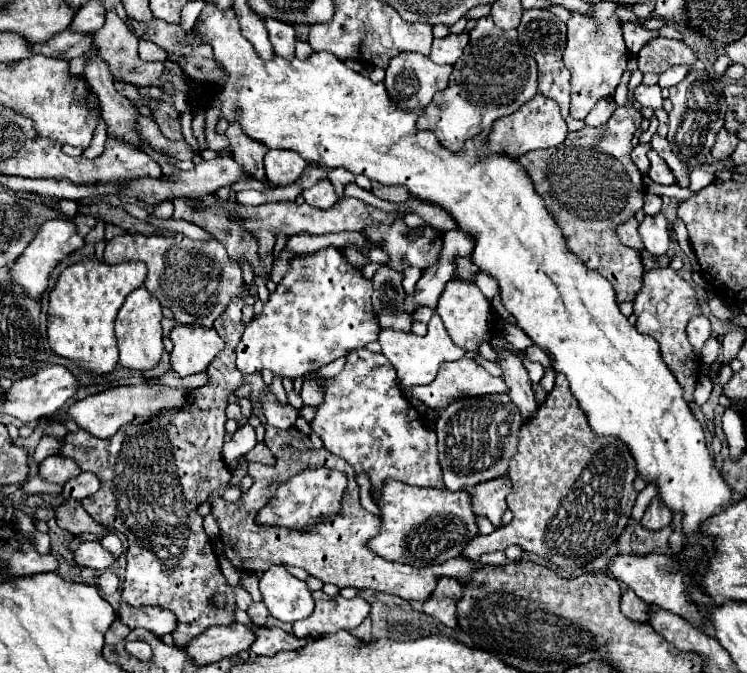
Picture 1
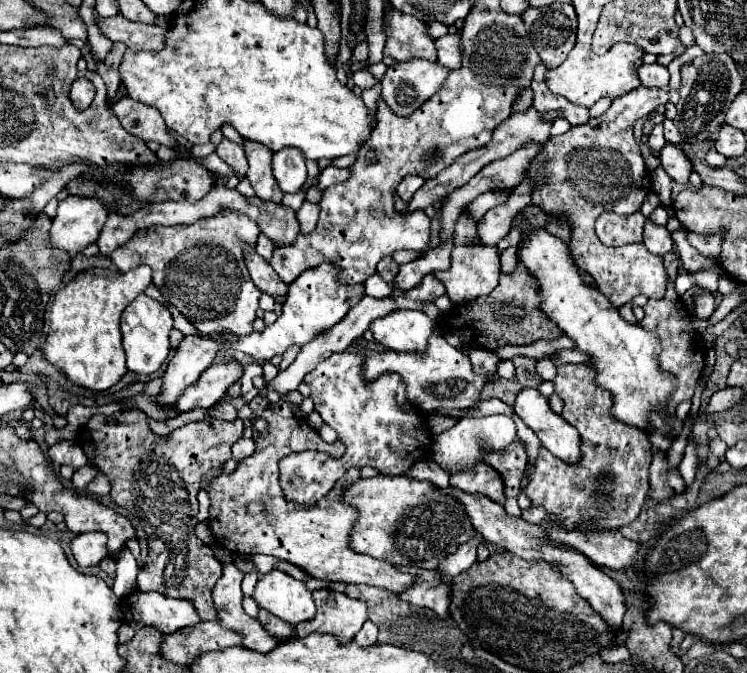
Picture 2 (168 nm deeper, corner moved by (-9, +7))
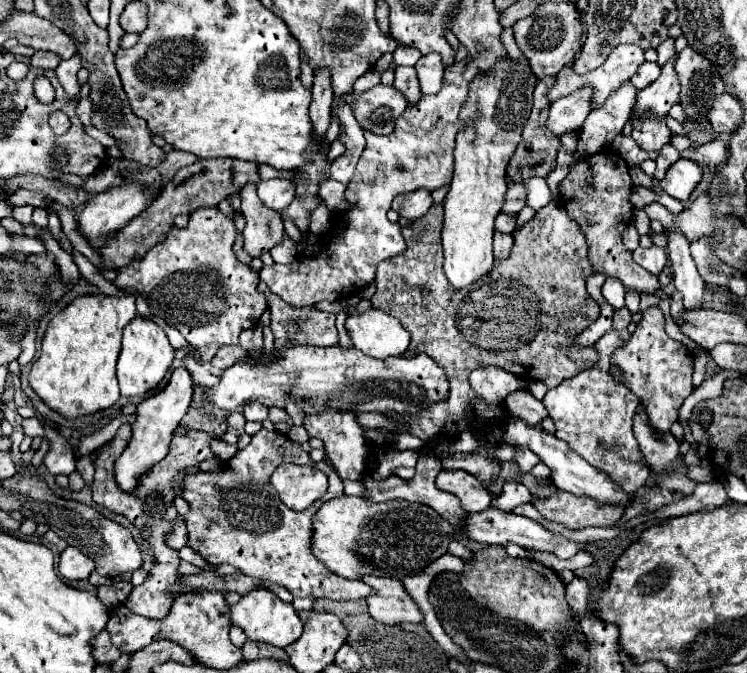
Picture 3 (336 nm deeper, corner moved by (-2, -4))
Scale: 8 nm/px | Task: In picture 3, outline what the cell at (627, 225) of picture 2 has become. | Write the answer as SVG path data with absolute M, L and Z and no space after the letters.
M627 226L623 232L623 244L627 250L635 250L639 246L639 234L635 226Z

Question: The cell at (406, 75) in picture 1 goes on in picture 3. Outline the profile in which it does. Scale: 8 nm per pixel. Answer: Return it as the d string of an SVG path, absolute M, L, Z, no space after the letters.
M377 84L361 96L347 94L345 102L353 106L359 126L375 134L389 134L395 128L397 118L401 118L409 106L403 92L387 84Z

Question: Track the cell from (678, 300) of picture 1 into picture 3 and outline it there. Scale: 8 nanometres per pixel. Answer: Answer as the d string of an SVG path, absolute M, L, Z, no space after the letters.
M651 306L641 314L631 340L613 354L611 362L625 372L625 386L641 400L651 426L657 432L669 432L673 422L677 422L677 410L681 408L683 400L693 392L693 356L687 346L683 346L683 342L667 336L665 316L661 308Z

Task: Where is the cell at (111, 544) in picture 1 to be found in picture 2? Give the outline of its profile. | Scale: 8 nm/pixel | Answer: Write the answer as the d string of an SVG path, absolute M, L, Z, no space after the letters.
M126 549L122 557L116 559L116 577L114 577L114 593L118 597L124 597L126 593L132 593L136 589L136 575L138 575L138 565L132 553Z

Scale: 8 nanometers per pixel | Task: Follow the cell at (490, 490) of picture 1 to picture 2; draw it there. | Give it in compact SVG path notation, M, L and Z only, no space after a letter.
M480 463L474 469L450 473L450 485L460 487L466 493L484 493L492 501L504 505L504 483L500 475L486 463Z

